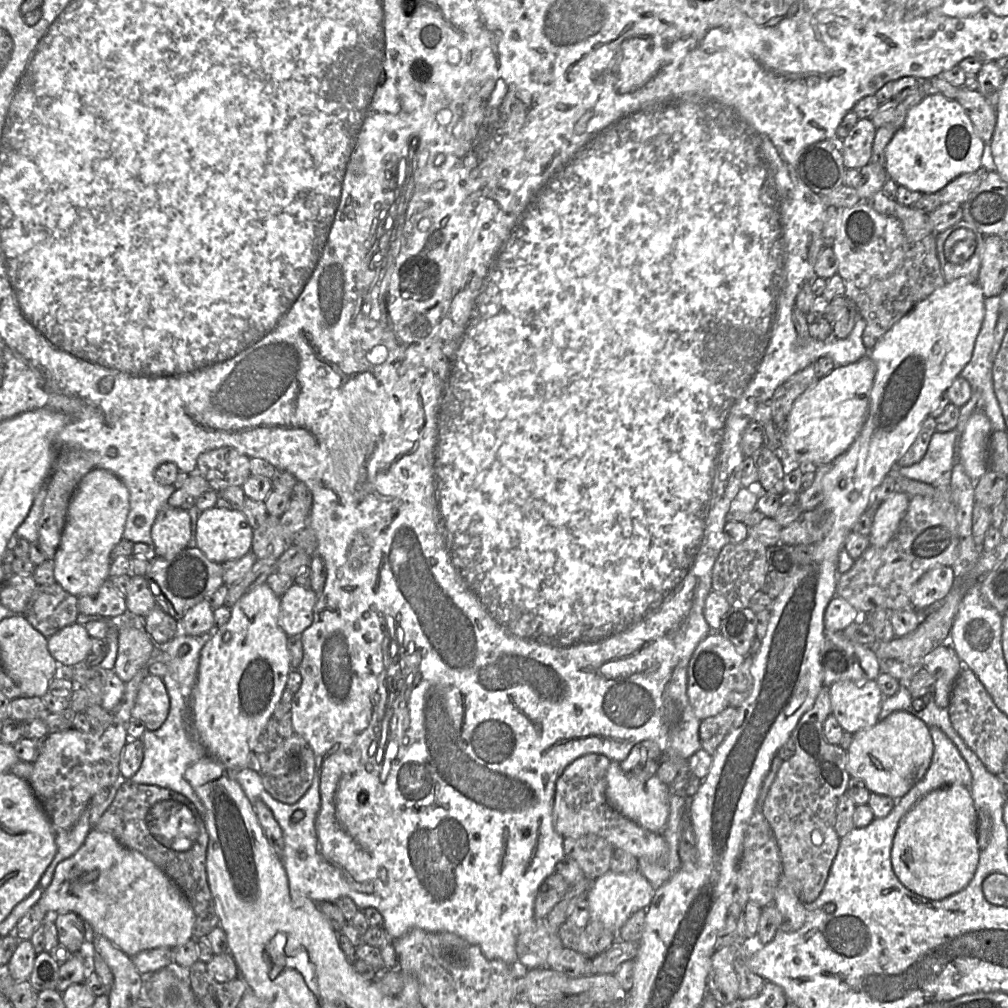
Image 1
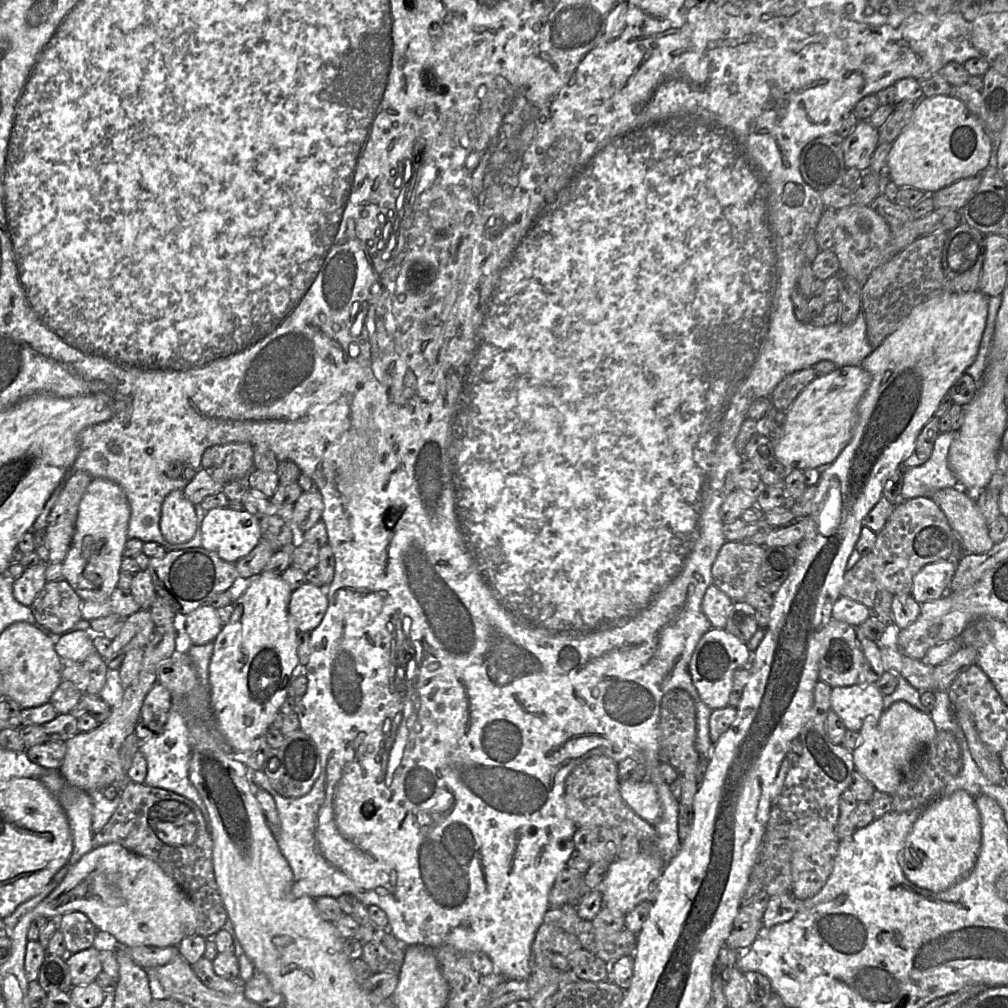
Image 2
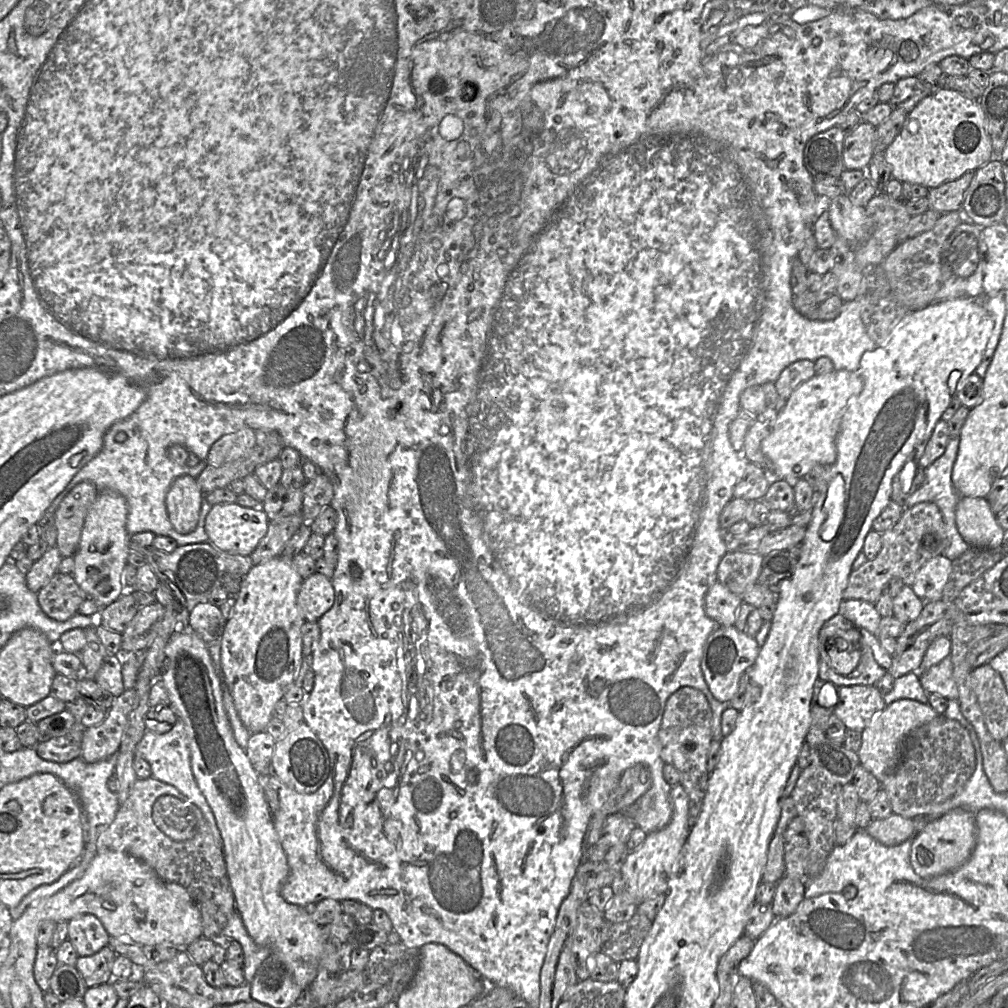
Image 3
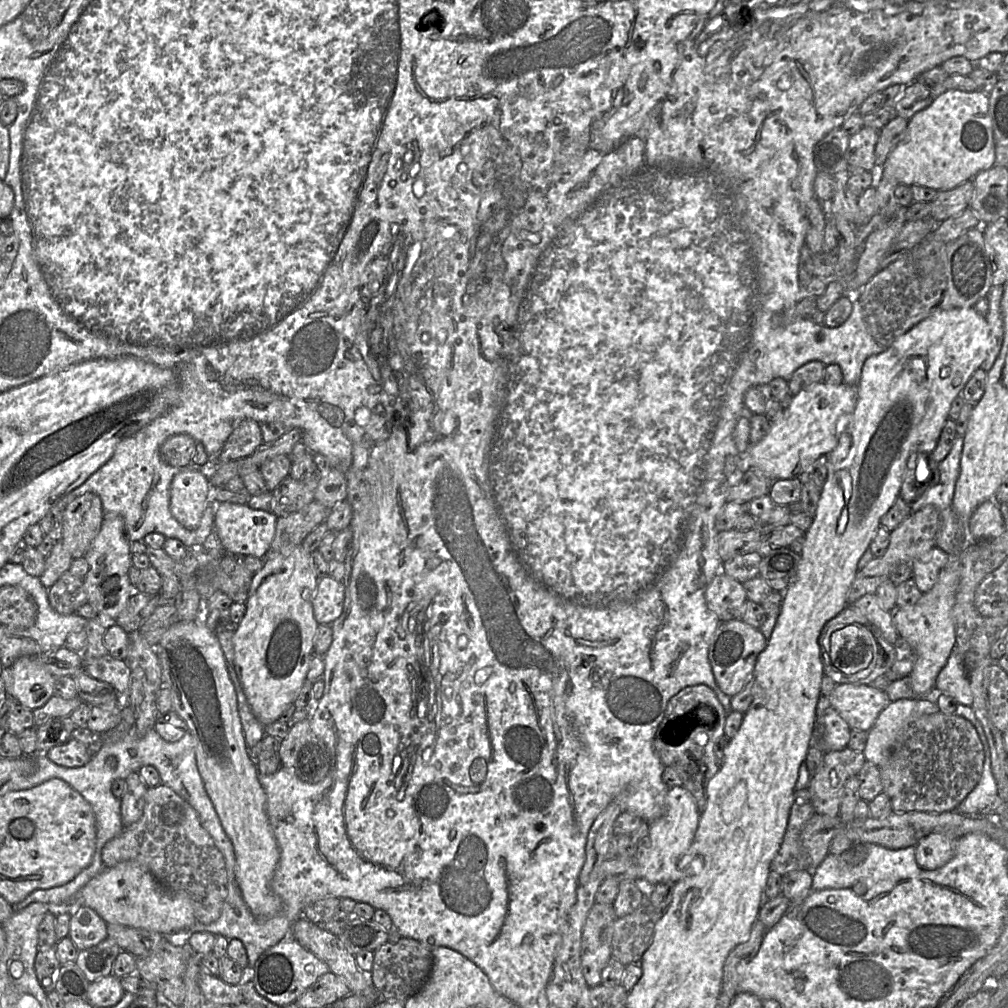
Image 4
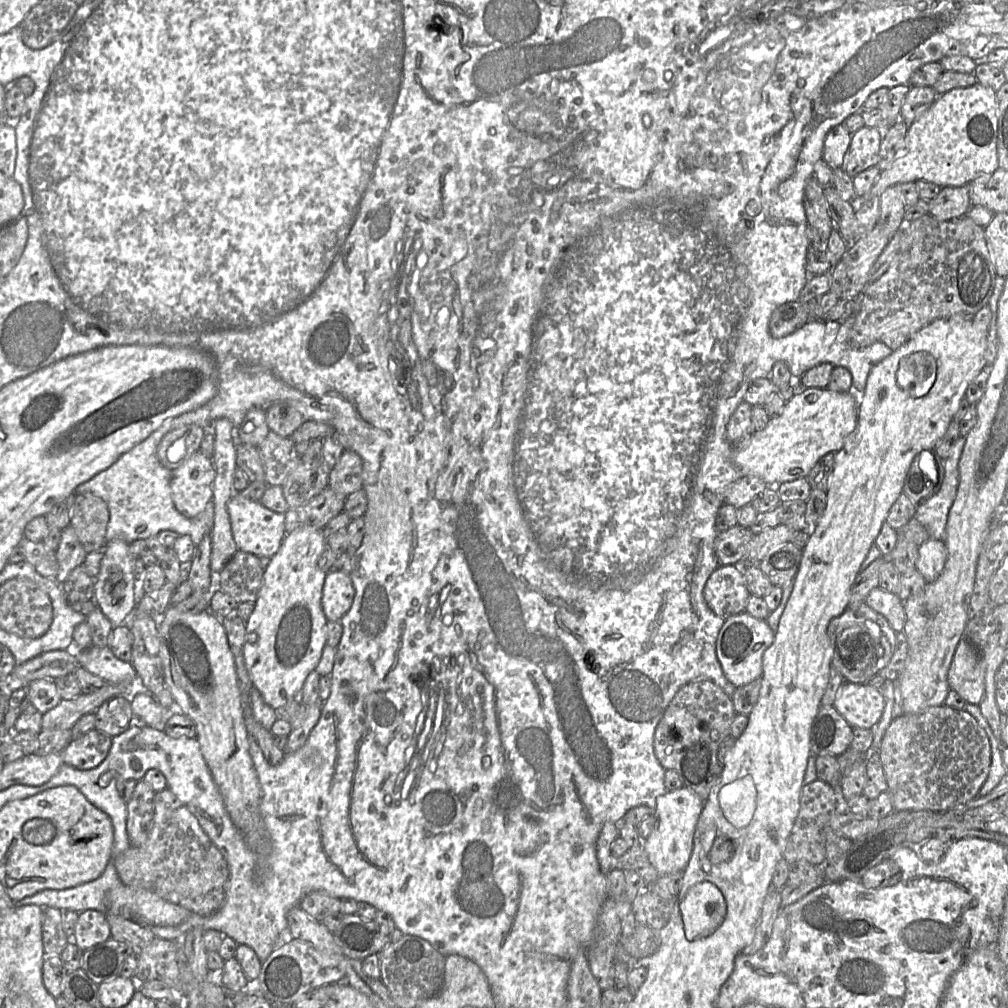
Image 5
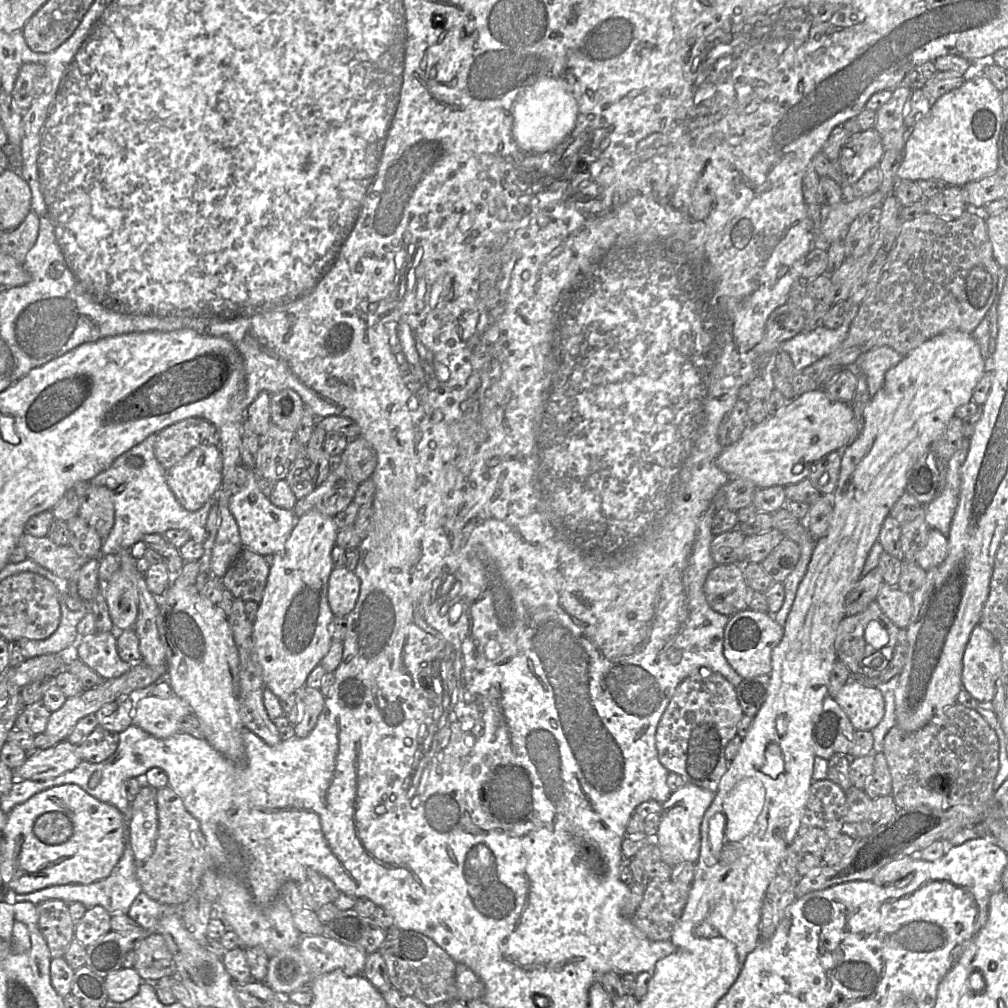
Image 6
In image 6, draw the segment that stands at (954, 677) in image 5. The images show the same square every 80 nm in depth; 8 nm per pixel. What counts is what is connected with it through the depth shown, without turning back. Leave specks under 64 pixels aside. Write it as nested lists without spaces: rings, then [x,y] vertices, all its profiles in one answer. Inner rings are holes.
[[[977,625],[963,655],[962,689],[968,691],[981,705],[991,707],[1001,669],[998,643],[988,630]]]

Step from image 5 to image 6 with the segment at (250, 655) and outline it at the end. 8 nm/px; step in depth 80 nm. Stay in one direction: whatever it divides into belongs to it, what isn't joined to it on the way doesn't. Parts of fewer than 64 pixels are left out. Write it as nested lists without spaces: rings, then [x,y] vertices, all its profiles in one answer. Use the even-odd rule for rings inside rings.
[[[312,510],[296,520],[282,551],[274,555],[267,584],[255,620],[253,643],[266,689],[279,699],[298,693],[306,683],[310,672],[320,664],[333,643],[331,625],[334,620],[328,603],[328,582],[334,569],[331,552],[336,545],[338,528],[334,517]]]

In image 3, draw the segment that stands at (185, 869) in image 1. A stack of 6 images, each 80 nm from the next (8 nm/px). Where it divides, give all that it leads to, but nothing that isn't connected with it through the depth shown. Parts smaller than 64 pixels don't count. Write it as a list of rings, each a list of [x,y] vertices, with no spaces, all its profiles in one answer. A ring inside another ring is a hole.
[[[149,778],[146,780],[137,780],[131,795],[121,805],[112,824],[98,837],[96,841],[96,848],[98,854],[104,854],[110,851],[116,851],[116,852],[123,852],[135,858],[138,858],[144,861],[145,863],[147,863],[162,879],[169,882],[178,883],[182,887],[184,887],[189,893],[189,895],[191,896],[192,900],[194,901],[194,903],[196,904],[200,912],[202,935],[206,938],[209,939],[217,938],[221,930],[227,923],[229,916],[233,911],[235,911],[234,894],[227,875],[226,863],[225,863],[222,847],[217,846],[214,837],[211,833],[211,830],[209,829],[199,807],[196,806],[194,803],[192,803],[187,797],[185,797],[183,794],[181,794],[176,788],[174,788],[171,785],[162,783],[161,781],[156,780],[154,778]]]

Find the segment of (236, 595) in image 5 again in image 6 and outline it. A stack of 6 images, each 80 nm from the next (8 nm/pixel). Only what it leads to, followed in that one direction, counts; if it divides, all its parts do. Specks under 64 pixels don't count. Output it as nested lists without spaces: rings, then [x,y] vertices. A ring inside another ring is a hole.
[[[243,549],[226,574],[220,579],[222,586],[235,598],[260,603],[267,584],[270,566],[264,556]]]

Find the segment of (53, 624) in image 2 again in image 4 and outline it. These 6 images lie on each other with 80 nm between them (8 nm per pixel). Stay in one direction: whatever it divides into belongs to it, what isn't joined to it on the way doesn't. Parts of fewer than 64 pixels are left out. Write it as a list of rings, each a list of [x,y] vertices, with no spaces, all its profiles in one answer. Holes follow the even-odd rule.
[[[69,571],[48,588],[47,597],[51,607],[62,615],[74,614],[88,602],[83,578],[74,576]]]

